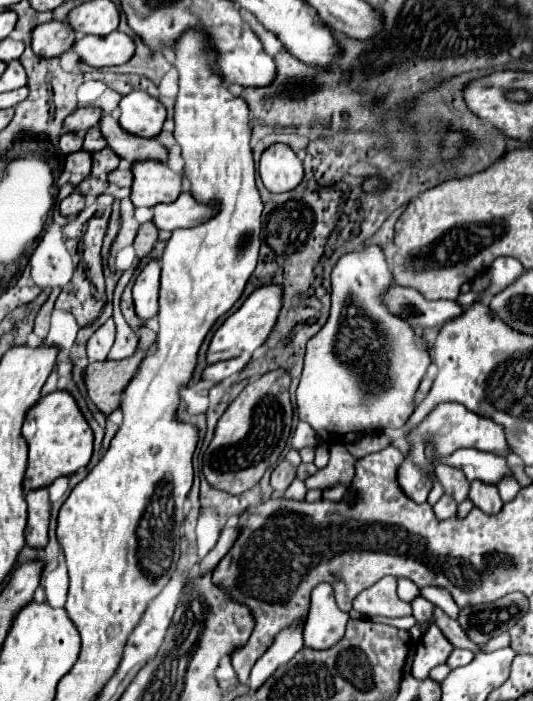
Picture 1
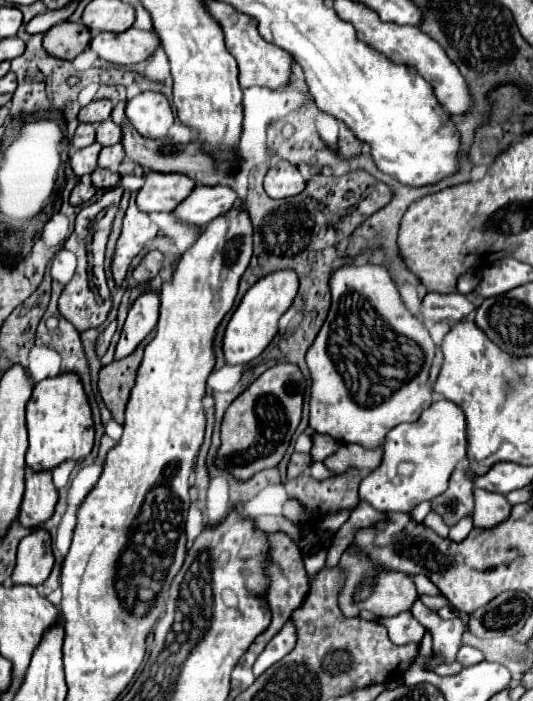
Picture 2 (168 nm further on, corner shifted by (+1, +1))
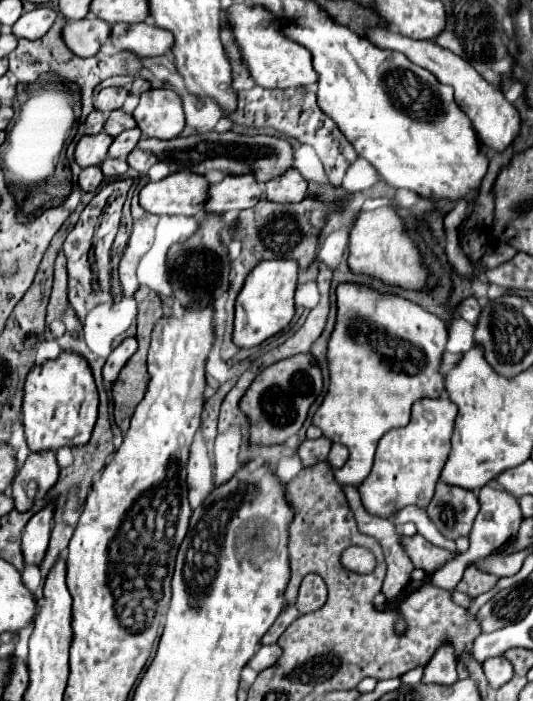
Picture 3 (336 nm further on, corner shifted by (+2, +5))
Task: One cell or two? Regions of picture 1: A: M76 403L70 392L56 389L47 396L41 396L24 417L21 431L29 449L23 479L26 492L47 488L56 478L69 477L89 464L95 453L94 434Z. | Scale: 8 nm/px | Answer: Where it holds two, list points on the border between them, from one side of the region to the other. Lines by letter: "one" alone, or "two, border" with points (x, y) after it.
A: one

